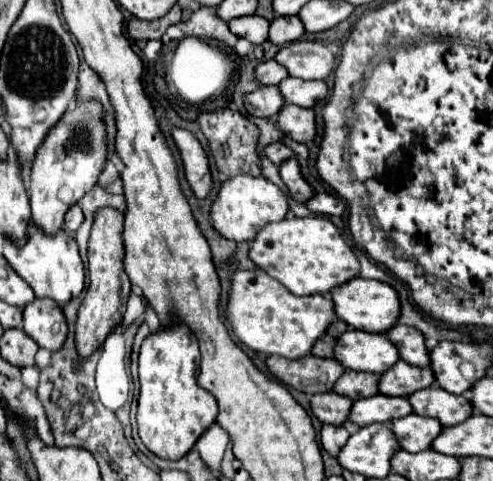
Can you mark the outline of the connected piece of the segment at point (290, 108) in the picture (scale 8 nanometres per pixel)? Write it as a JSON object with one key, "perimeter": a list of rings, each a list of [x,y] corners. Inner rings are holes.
{"perimeter":[[[286,104],[280,110],[276,122],[280,124],[282,132],[296,142],[312,142],[316,138],[316,114],[312,108]]]}

